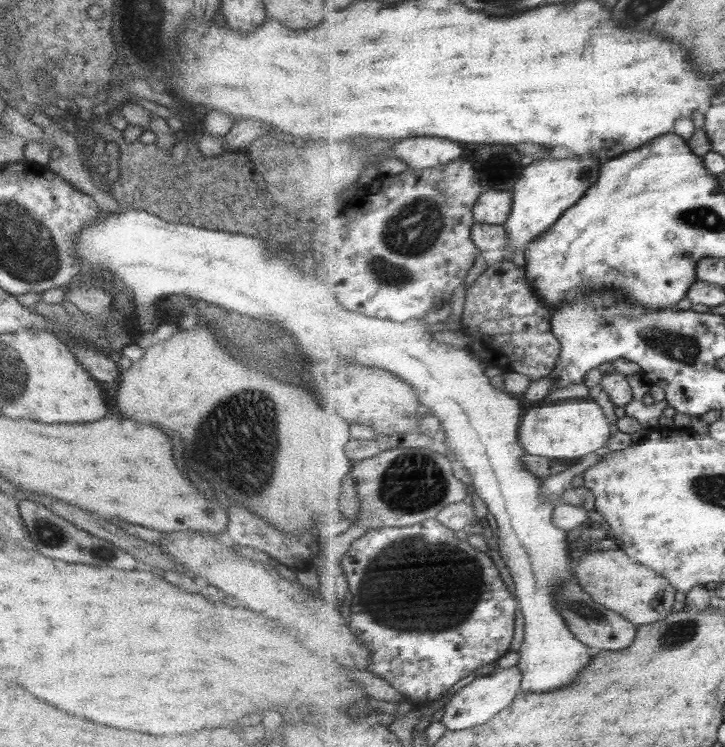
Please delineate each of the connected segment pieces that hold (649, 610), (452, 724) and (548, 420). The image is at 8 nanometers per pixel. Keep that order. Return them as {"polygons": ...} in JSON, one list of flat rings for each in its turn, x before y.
{"polygons":[[[622,550,594,552,576,564,575,572,581,585,598,603,625,615,634,624,654,624,674,612,678,594,674,583,656,570,650,570,650,566,634,562]],[[517,666,508,669,498,669,491,675,480,676,473,683,466,685,446,705,441,722,447,730,468,730,490,722,494,716,506,710,520,693,522,693,522,678,524,674]],[[589,398,560,399,540,404,525,413,520,426,520,442,528,454,578,462,589,454,597,453,612,438,612,420,604,408]]]}

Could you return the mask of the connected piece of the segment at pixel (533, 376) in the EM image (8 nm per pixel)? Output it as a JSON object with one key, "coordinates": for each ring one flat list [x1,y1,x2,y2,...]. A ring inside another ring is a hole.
{"coordinates":[[503,260,488,266,469,288,462,317,463,331,470,336,470,347,472,346,474,354,478,354,486,365,525,374,535,383,550,377,561,361,563,346,553,330,553,315,553,310,534,290,534,283,530,282,527,267,520,267,512,260],[482,348,490,350,490,356,482,356]]}

